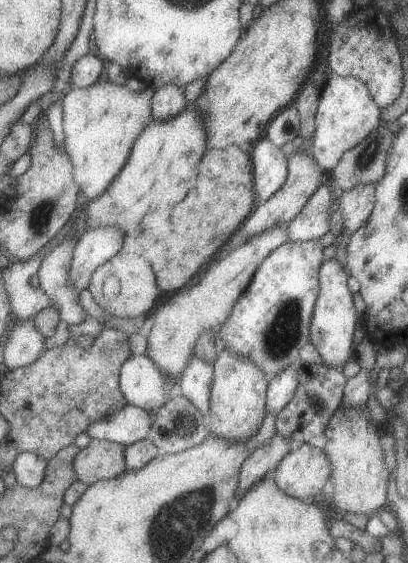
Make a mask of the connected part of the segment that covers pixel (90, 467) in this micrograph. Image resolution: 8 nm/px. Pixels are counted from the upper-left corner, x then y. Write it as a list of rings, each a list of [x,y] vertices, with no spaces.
[[[90,439],[90,443],[78,451],[73,466],[78,480],[86,485],[122,476],[127,471],[125,445]]]

